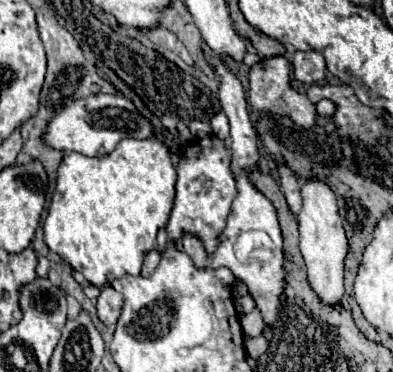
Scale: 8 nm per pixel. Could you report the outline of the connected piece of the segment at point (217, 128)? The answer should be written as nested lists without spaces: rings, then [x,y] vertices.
[[[216,112],[216,114],[212,116],[210,124],[212,124],[214,134],[216,134],[220,140],[226,140],[226,128],[228,128],[228,120],[226,120],[226,116],[224,116],[222,112]]]

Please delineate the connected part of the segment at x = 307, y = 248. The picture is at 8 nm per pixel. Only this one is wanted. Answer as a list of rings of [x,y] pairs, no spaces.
[[[308,180],[302,186],[304,208],[298,216],[300,224],[300,252],[306,262],[306,274],[312,290],[326,306],[338,306],[344,302],[344,258],[348,252],[348,240],[344,234],[342,218],[338,216],[336,196],[326,184]]]

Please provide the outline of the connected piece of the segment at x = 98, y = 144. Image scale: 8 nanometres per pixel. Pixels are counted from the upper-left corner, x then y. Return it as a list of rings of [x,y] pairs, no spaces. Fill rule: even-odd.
[[[94,94],[64,106],[48,124],[42,142],[54,150],[72,150],[84,156],[106,156],[122,138],[150,138],[152,124],[122,94]]]

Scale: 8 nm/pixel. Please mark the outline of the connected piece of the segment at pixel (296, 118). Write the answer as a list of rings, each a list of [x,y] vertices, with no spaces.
[[[284,56],[264,58],[258,64],[254,64],[248,72],[250,80],[250,92],[252,92],[252,108],[258,112],[272,112],[280,116],[288,116],[296,126],[302,128],[314,128],[316,126],[316,106],[308,100],[306,94],[298,94],[290,86],[290,63]]]

